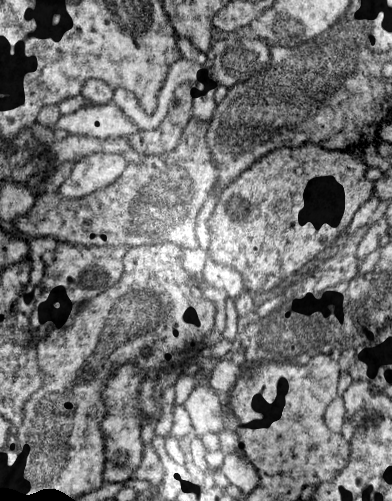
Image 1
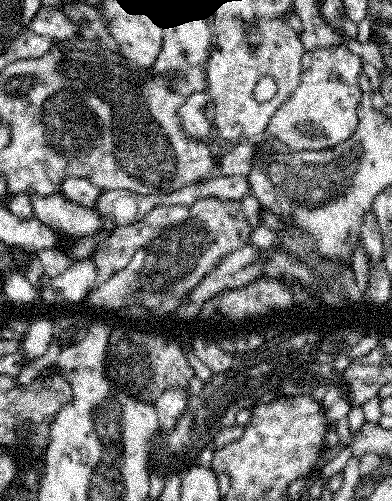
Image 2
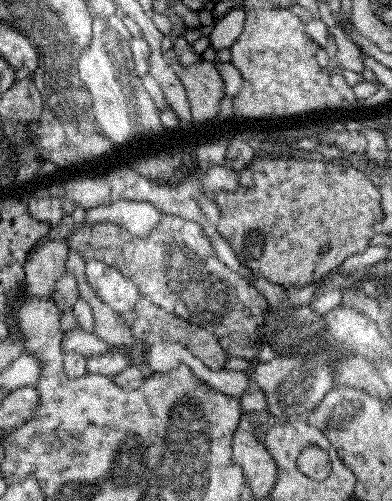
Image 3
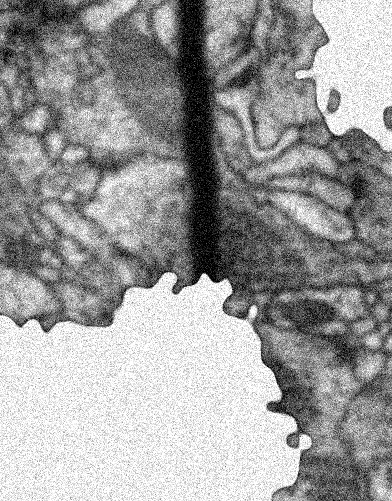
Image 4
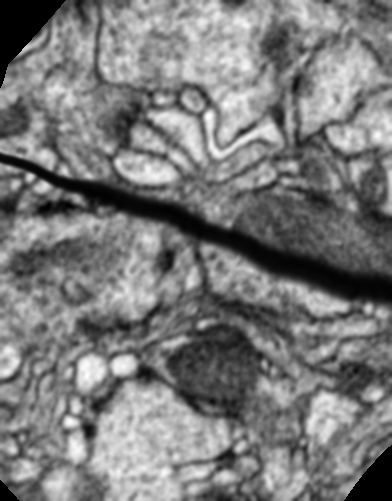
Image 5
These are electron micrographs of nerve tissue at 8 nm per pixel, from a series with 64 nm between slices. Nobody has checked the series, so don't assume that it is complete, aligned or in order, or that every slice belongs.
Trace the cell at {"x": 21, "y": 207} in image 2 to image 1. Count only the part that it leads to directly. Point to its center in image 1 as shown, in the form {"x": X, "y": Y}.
{"x": 48, "y": 116}

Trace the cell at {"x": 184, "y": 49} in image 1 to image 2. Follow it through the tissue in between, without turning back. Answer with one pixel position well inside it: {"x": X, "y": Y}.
{"x": 237, "y": 162}

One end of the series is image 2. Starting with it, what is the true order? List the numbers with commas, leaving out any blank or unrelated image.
2, 3, 1, 5, 4

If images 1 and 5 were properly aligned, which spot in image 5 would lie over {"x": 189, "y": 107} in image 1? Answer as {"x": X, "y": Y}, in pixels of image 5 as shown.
{"x": 252, "y": 165}

